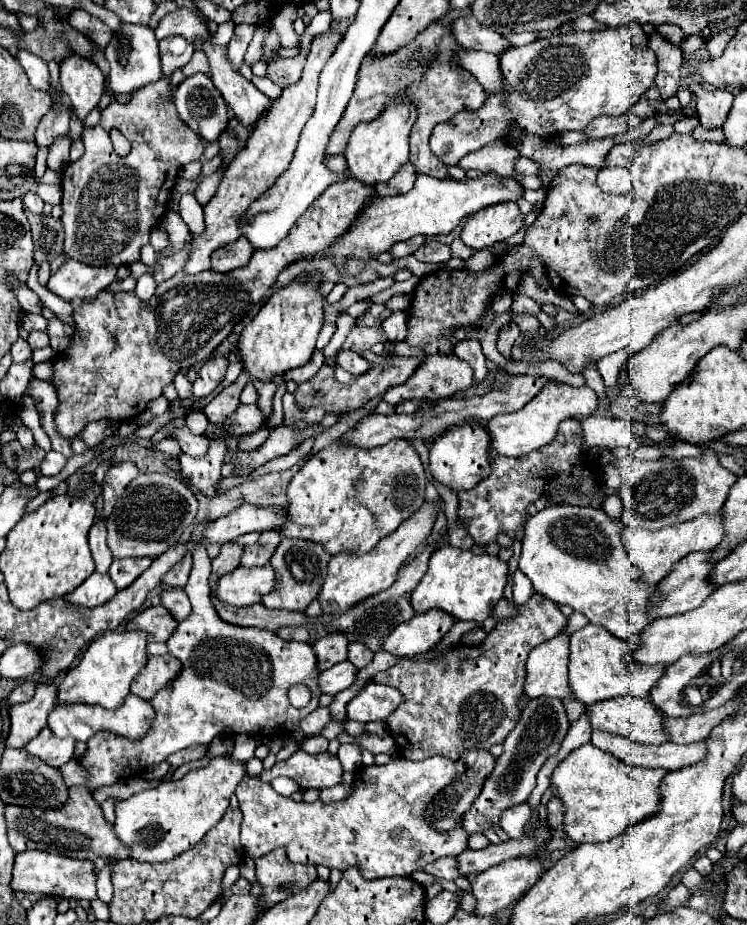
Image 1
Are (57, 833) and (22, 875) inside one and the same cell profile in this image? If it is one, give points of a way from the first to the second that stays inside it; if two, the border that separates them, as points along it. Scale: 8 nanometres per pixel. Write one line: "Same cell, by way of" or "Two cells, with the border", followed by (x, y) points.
Two cells, with the border (16, 853), (26, 852), (27, 850), (40, 850), (58, 854), (59, 856), (76, 858), (77, 860), (90, 860), (94, 862), (95, 872), (97, 873)

